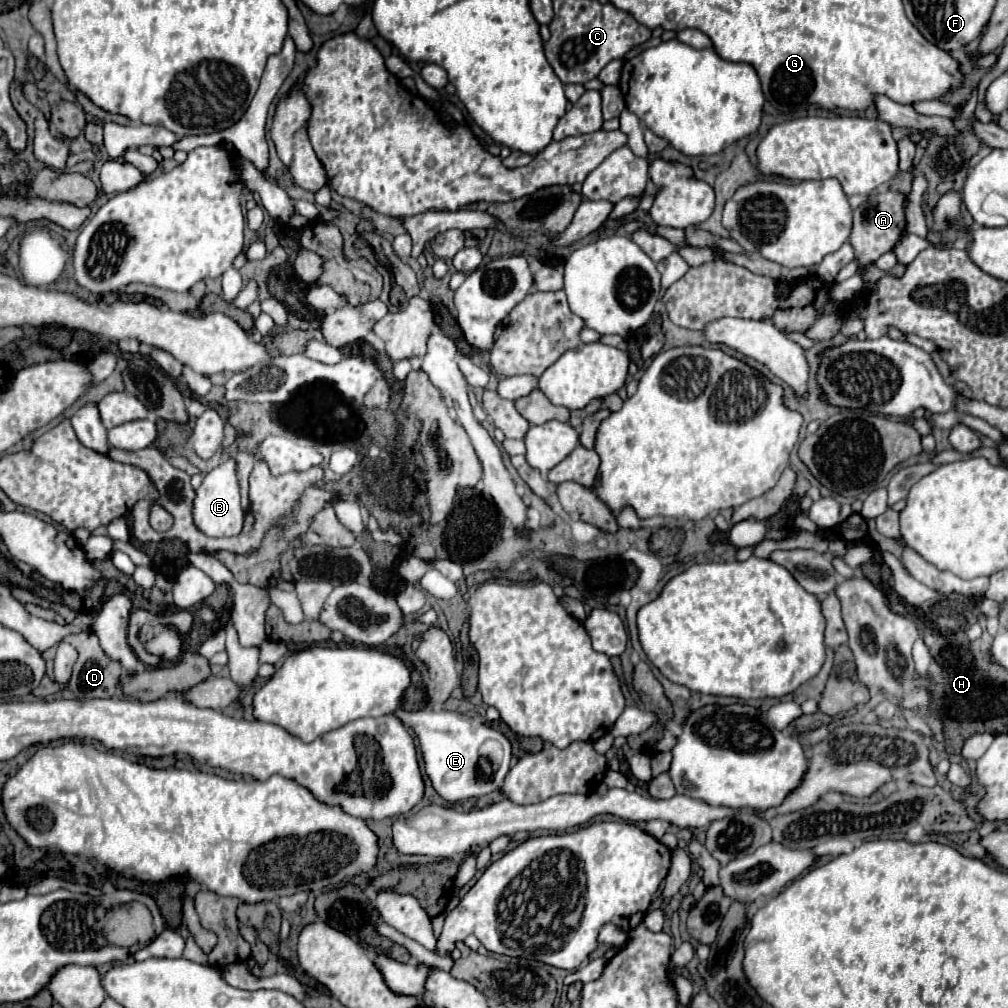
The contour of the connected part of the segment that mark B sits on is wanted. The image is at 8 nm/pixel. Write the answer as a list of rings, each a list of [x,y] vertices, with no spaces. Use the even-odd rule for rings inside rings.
[[[227,459],[203,477],[203,483],[197,489],[197,497],[195,497],[195,505],[193,505],[193,519],[195,519],[195,525],[209,537],[233,537],[233,535],[241,533],[243,515],[245,513],[241,509],[237,461]]]

